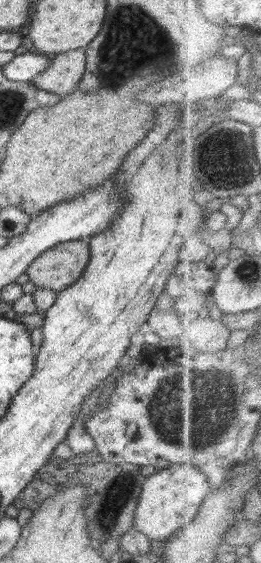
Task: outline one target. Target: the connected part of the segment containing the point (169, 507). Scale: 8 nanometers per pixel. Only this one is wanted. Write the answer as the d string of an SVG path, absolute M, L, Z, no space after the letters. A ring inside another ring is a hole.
M184 464L169 465L147 477L138 497L133 525L158 547L158 541L163 543L168 538L174 537L180 526L186 523L195 524L196 517L200 515L204 502L212 491L214 487L211 480L199 467L195 467L194 464L191 467Z

